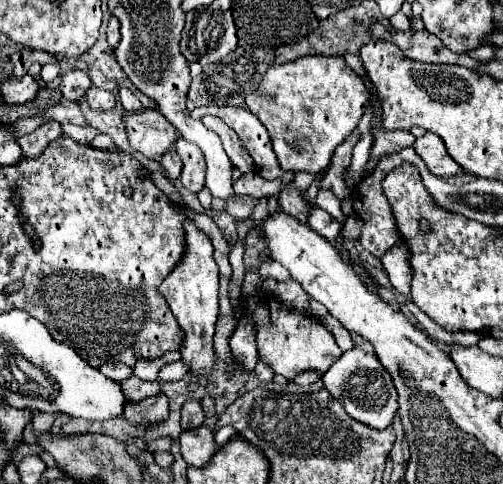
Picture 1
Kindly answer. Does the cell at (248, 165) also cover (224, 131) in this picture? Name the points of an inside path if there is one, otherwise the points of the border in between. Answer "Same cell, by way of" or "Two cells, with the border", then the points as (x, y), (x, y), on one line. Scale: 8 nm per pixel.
Same cell, by way of (234, 155)

